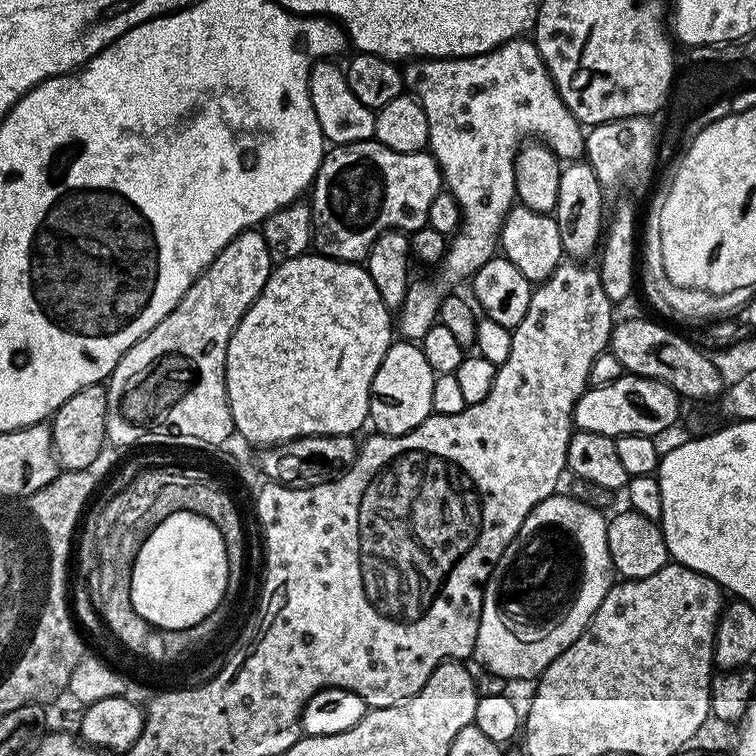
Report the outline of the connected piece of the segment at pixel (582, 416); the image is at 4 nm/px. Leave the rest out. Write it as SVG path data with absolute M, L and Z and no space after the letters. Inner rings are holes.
M621 374L614 382L598 384L583 392L574 406L572 423L581 432L606 434L613 438L626 434L656 438L679 418L680 404L681 397L666 382Z

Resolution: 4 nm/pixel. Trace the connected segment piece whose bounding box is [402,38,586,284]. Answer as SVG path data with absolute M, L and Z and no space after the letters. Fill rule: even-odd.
M528 38L508 40L502 46L477 56L417 58L403 65L404 86L426 110L430 126L427 151L432 153L442 173L442 184L452 193L460 208L460 226L451 237L442 259L444 276L450 283L467 281L498 252L500 227L506 214L514 207L516 187L512 167L520 145L536 141L546 145L562 162L579 161L585 155L585 129L570 114L566 102L558 94L540 51Z

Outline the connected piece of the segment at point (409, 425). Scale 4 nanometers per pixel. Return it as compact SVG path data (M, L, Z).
M397 339L389 344L370 386L368 420L376 427L373 429L382 436L401 436L433 415L432 395L436 377L437 373L433 372L430 362L426 362L426 354L419 343Z

